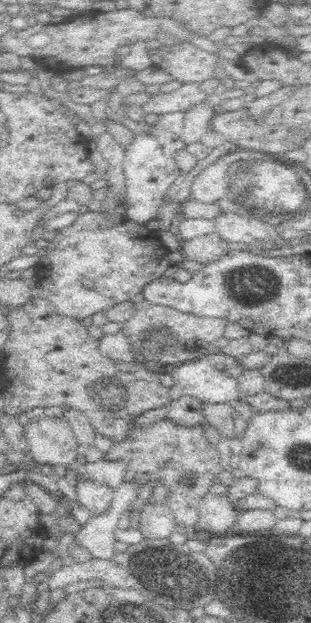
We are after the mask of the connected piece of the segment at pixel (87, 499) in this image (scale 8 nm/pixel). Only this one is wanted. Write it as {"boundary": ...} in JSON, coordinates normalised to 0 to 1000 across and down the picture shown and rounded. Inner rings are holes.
{"boundary":[[[238,767],[254,809],[267,809],[289,822],[289,830],[331,825],[350,809],[357,809],[367,787],[338,780],[312,778],[299,770],[267,767]]]}

